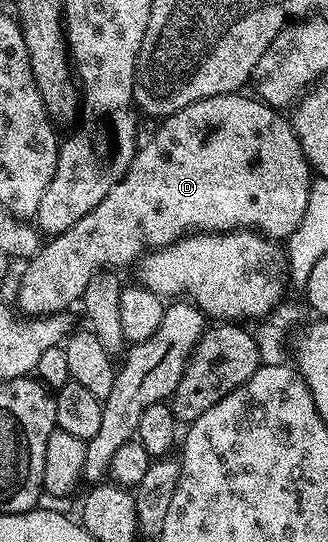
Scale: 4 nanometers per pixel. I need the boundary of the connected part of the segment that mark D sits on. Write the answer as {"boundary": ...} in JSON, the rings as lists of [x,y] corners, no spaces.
{"boundary":[[[234,92],[220,94],[219,96],[207,96],[203,100],[195,100],[191,104],[187,104],[187,108],[179,108],[179,112],[168,114],[166,118],[160,119],[158,126],[161,127],[146,142],[144,139],[140,143],[137,154],[133,157],[131,168],[123,176],[123,180],[119,184],[115,184],[115,188],[111,188],[111,192],[107,192],[107,196],[103,196],[103,200],[99,200],[99,204],[95,204],[95,208],[91,208],[91,212],[87,212],[87,216],[83,216],[83,220],[71,224],[71,228],[67,228],[67,232],[52,235],[42,245],[41,251],[24,263],[25,271],[22,272],[21,279],[17,282],[16,309],[20,313],[22,310],[25,313],[22,315],[25,316],[44,316],[68,311],[70,309],[68,306],[72,302],[73,305],[80,303],[87,284],[91,284],[91,280],[102,268],[117,268],[113,266],[129,265],[129,267],[132,267],[134,263],[144,258],[146,254],[154,250],[162,250],[165,246],[179,241],[180,238],[185,237],[187,234],[198,232],[223,234],[234,230],[252,230],[260,232],[270,240],[288,240],[295,232],[295,228],[299,228],[299,224],[303,220],[303,212],[307,212],[311,167],[309,161],[305,159],[305,153],[299,144],[299,140],[295,136],[292,121],[286,115],[284,118],[281,114],[284,113],[280,109],[271,107],[256,97],[250,96],[248,98],[245,92]]]}

